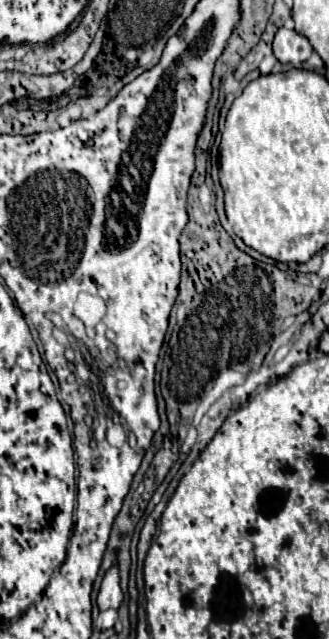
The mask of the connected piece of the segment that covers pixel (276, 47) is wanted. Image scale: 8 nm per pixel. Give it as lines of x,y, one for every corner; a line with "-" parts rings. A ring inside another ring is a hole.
281,27
273,39
273,53
279,59
279,63
283,63
283,65
287,65
287,63
299,65
311,57
313,47
299,33

